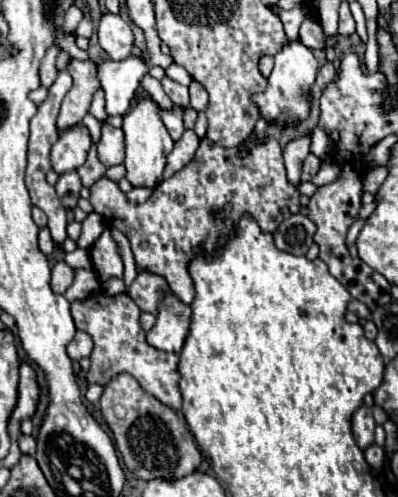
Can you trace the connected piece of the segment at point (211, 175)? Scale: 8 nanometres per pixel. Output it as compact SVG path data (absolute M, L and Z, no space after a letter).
M274 133L268 135L266 143L250 149L246 157L238 157L236 149L224 149L202 139L196 157L170 179L162 181L144 203L130 203L126 193L106 177L90 187L92 207L110 227L128 237L136 265L162 275L184 303L192 303L194 299L194 283L188 267L198 253L216 257L224 243L234 237L236 225L244 215L250 215L264 233L272 233L280 221L298 213L298 197L298 189L286 177L282 147Z

